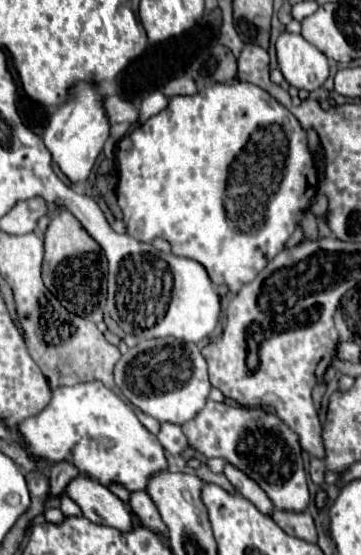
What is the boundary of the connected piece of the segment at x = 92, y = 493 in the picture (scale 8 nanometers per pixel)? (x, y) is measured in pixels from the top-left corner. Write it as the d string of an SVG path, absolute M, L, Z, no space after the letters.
M87 475L71 479L65 489L65 495L71 497L81 507L83 515L93 523L117 527L119 531L129 531L133 525L125 503L115 497L105 485Z

